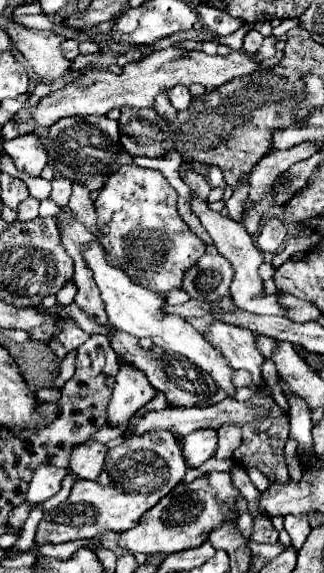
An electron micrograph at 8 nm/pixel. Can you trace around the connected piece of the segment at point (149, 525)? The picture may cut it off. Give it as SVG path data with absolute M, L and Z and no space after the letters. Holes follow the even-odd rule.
M211 472L203 478L197 478L191 484L177 484L179 494L167 494L155 508L147 510L143 514L141 522L135 528L129 528L127 532L121 532L119 546L131 550L133 554L145 552L145 554L173 554L189 548L199 548L199 544L207 542L211 528L219 528L223 520L237 520L237 506L235 500L239 496L239 490L235 488L229 472ZM229 498L229 506L225 506L225 500Z

